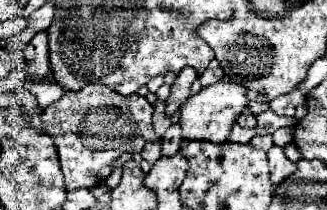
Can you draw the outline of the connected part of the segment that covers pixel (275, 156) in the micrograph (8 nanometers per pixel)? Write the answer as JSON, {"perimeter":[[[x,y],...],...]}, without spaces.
{"perimeter":[[[271,147],[271,149],[267,151],[267,157],[269,157],[269,179],[271,179],[271,183],[273,183],[275,187],[277,187],[281,181],[289,179],[289,177],[297,171],[295,163],[291,163],[291,161],[285,157],[283,147]]]}

